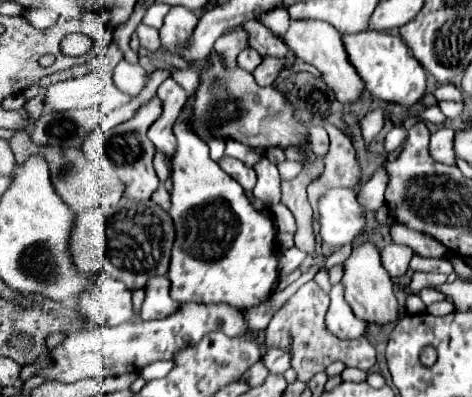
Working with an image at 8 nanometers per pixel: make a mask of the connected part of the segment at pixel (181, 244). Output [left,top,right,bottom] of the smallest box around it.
[168,106,278,308]

